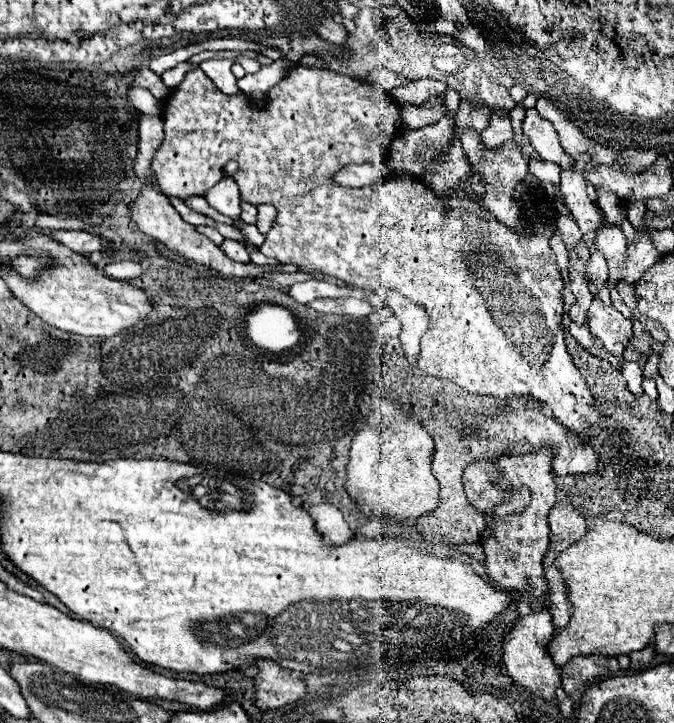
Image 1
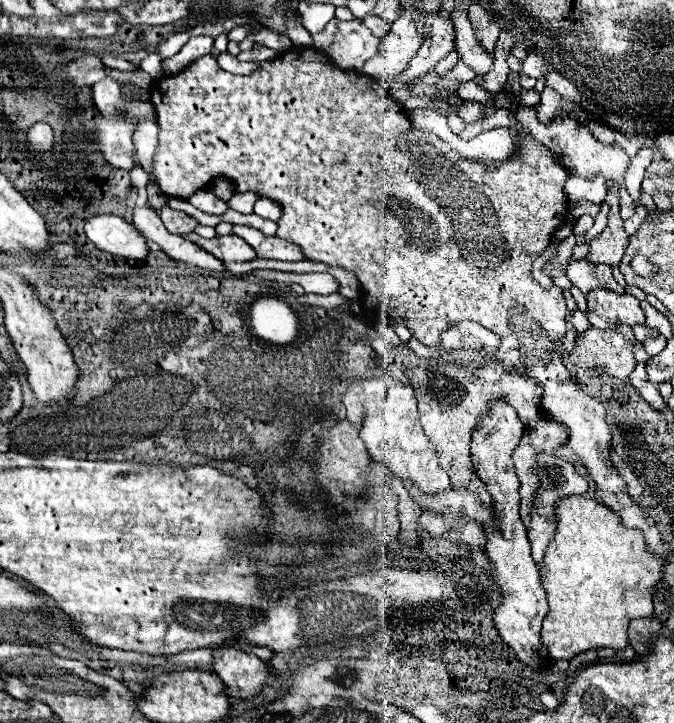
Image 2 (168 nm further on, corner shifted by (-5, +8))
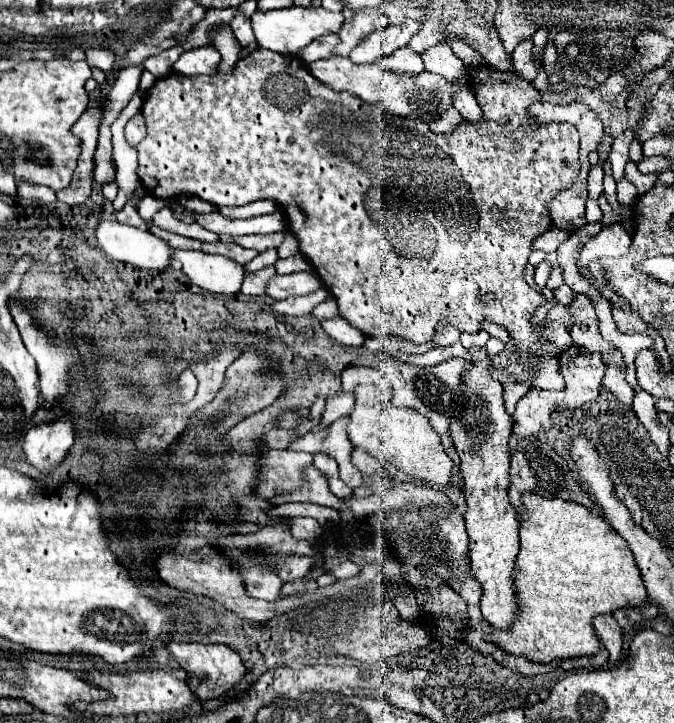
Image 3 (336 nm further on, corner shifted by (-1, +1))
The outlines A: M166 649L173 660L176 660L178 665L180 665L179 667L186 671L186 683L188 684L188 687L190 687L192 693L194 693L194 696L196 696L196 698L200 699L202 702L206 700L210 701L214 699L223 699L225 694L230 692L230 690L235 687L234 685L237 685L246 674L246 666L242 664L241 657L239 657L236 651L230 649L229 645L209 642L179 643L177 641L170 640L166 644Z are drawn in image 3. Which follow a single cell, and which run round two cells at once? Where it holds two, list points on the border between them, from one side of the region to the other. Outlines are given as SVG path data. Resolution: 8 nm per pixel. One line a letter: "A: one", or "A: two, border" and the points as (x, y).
A: one

